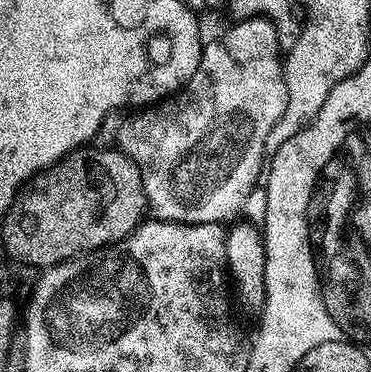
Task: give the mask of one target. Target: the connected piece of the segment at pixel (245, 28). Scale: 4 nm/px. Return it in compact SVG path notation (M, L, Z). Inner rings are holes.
M243 18L233 22L230 30L225 30L214 42L206 41L201 47L201 59L195 72L185 82L176 94L150 105L148 108L138 109L125 123L116 129L116 141L121 153L126 154L141 172L141 179L145 182L145 201L154 219L162 222L186 222L187 224L211 224L212 222L228 223L241 214L243 200L247 200L247 192L254 190L258 183L257 177L261 167L266 165L265 145L271 128L283 116L283 108L287 108L287 84L285 83L285 68L283 65L283 51L279 44L279 36L269 18Z

